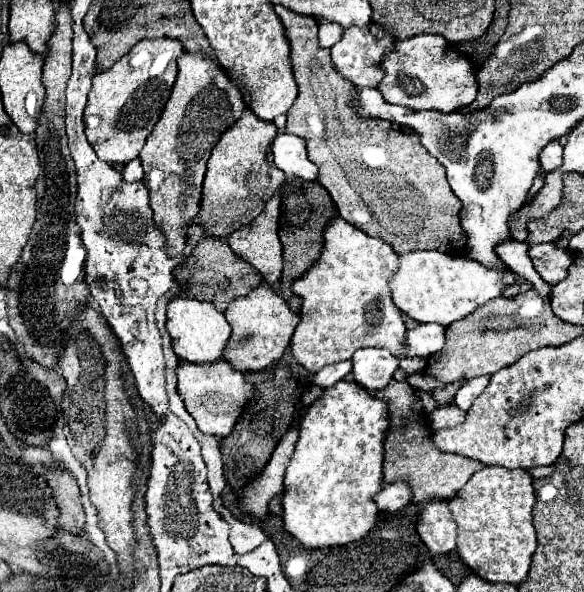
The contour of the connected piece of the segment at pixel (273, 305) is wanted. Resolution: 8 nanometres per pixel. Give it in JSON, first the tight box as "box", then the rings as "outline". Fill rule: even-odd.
{"box":[223,286,299,372],"outline":[[[271,286],[253,288],[247,296],[231,300],[225,310],[225,318],[231,324],[231,336],[223,358],[239,372],[257,372],[279,360],[299,324],[299,314],[291,312],[289,304],[279,298]]]}

